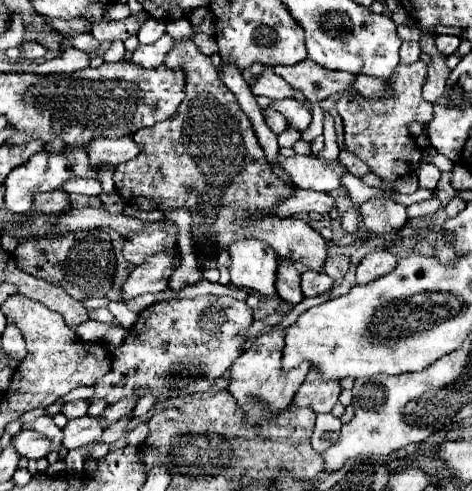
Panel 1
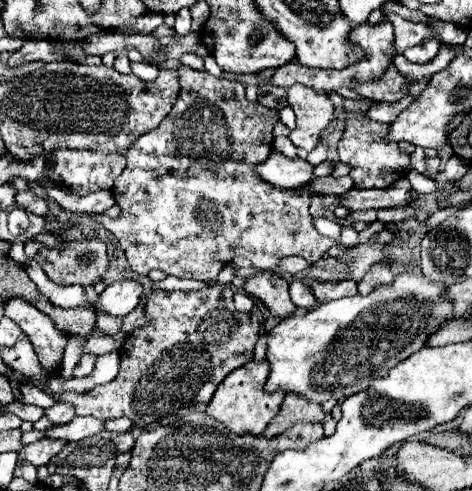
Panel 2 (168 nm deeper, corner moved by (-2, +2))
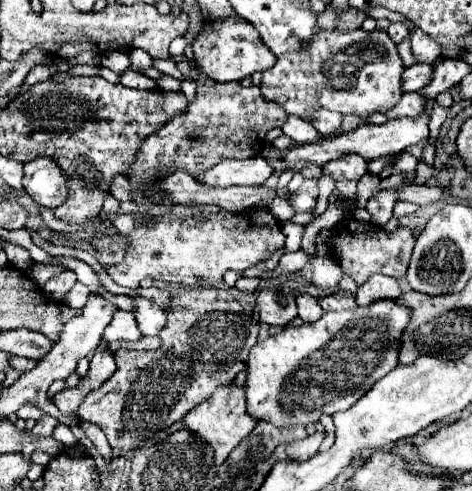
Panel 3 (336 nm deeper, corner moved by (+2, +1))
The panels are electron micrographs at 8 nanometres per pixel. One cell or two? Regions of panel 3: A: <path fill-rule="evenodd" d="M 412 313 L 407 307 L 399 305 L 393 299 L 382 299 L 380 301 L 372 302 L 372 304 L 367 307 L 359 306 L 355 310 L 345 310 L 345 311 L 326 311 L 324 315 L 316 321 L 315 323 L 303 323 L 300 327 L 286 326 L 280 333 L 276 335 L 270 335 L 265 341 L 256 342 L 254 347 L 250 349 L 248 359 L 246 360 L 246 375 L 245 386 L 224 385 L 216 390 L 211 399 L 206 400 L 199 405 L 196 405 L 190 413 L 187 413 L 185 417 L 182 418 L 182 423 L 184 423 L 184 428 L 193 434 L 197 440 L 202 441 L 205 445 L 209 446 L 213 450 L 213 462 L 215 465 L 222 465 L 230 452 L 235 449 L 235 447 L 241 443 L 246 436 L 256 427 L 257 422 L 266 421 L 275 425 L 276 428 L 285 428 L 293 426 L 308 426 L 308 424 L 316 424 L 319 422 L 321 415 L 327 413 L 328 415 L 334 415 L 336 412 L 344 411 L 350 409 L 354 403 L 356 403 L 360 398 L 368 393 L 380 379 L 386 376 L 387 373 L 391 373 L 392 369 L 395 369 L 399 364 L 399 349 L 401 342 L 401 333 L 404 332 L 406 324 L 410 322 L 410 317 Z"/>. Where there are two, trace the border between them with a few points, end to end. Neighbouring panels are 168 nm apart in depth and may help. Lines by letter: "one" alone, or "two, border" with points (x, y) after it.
A: two, border (245, 386), (245, 409), (257, 421)

